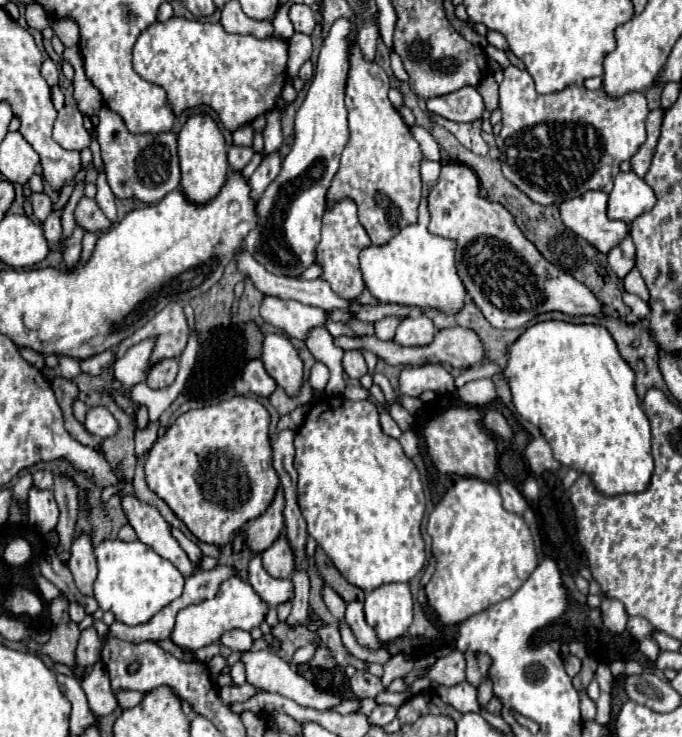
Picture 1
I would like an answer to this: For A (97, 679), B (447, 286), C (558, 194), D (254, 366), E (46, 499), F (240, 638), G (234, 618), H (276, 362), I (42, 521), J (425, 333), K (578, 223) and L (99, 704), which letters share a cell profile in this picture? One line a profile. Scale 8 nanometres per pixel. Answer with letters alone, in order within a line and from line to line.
A L
B
C
D
E I
F
G
H
J
K

